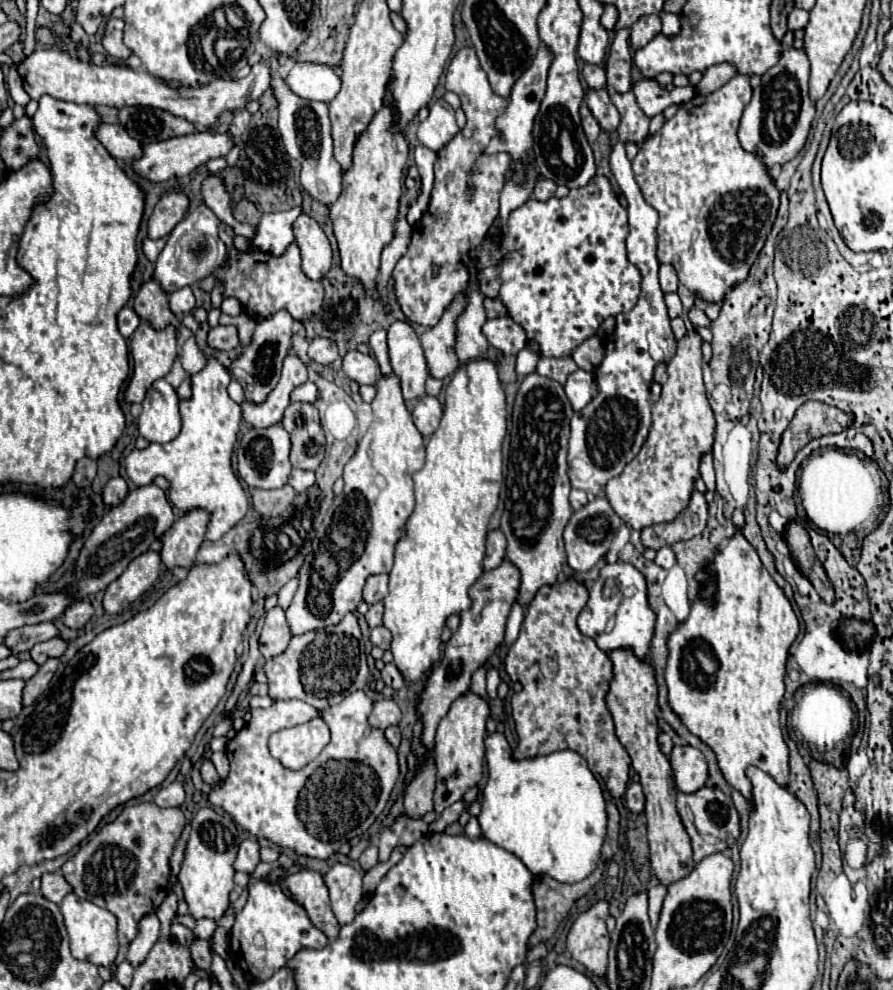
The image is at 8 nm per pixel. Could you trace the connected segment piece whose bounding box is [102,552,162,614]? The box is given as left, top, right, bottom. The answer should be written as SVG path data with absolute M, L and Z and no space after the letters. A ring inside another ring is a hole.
M144 552L142 556L134 558L126 572L114 580L104 596L104 610L108 614L116 614L122 610L124 604L138 600L144 592L148 592L160 576L160 554L158 552Z

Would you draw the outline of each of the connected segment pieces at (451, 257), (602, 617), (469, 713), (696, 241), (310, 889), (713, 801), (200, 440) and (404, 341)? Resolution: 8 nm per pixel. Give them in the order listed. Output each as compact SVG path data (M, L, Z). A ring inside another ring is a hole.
M472 46L462 48L452 58L446 70L446 90L458 94L466 114L466 126L438 152L434 166L436 180L428 210L412 230L408 252L394 268L394 288L402 312L410 322L420 326L436 326L444 308L456 294L468 290L468 266L464 254L478 246L498 216L498 198L504 186L504 172L508 170L508 154L484 154L488 142L496 136L494 120L504 112L508 102L494 94L488 84ZM432 266L438 268L434 274Z
M626 562L606 564L600 570L600 578L590 588L590 598L584 610L578 616L578 630L584 636L594 638L600 650L610 652L616 648L630 648L638 658L646 658L650 652L650 640L654 634L654 612L648 606L646 598L646 580L644 576Z
M468 692L450 706L448 714L442 718L436 738L434 738L434 764L436 764L436 790L434 790L434 810L440 814L444 808L460 800L472 786L482 778L484 768L484 736L486 718L490 714L488 702Z
M736 74L720 90L680 104L672 120L668 120L654 136L646 138L638 156L632 160L634 178L644 200L658 212L658 260L672 264L680 284L710 304L718 304L722 296L748 278L750 266L758 258L766 236L772 230L778 212L780 192L768 176L762 160L748 154L736 136L742 110L752 96L750 78Z
M300 870L284 878L282 882L284 890L290 894L290 898L300 904L310 922L324 932L328 938L336 938L340 932L340 924L330 908L328 888L324 884L324 878L314 870Z
M704 786L692 794L678 794L676 796L676 808L682 818L682 824L686 832L692 838L692 848L694 848L694 862L700 862L702 858L724 852L730 848L736 838L740 836L740 818L734 808L734 802L730 796L726 796L720 788L716 786Z
M210 358L206 362L204 370L192 376L192 396L188 400L186 398L180 400L180 416L182 416L180 434L172 442L166 442L166 444L150 444L146 450L136 450L134 448L130 452L130 458L126 456L126 460L124 460L126 474L130 474L130 480L136 486L148 486L148 484L152 484L152 480L156 476L164 476L170 482L168 498L176 508L180 508L182 512L186 512L190 508L208 510L212 514L212 520L210 520L208 532L206 532L208 540L220 540L248 512L246 492L244 492L240 480L234 476L232 464L230 464L232 448L234 448L234 442L238 438L238 426L240 426L240 418L242 418L240 404L236 404L226 392L226 386L228 386L230 380L232 380L230 372L222 364L218 364L216 358Z
M396 320L388 328L388 354L394 376L400 380L404 400L422 398L428 366L420 346L420 338L408 322Z

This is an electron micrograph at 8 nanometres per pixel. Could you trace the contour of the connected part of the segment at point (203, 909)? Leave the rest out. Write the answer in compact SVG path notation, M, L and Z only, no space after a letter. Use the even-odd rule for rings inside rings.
M200 808L190 822L190 838L178 880L184 890L184 898L190 914L200 918L218 920L230 906L230 892L234 890L234 860L238 852L238 828L228 814L218 814L212 808Z

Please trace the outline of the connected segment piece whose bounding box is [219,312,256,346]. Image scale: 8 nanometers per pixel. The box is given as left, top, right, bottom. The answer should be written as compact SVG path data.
M242 312L236 317L231 317L226 314L221 314L219 319L220 325L234 325L238 328L238 336L240 336L240 342L242 346L248 346L248 342L252 340L252 330L256 330L256 320L252 316L248 316L245 312Z

